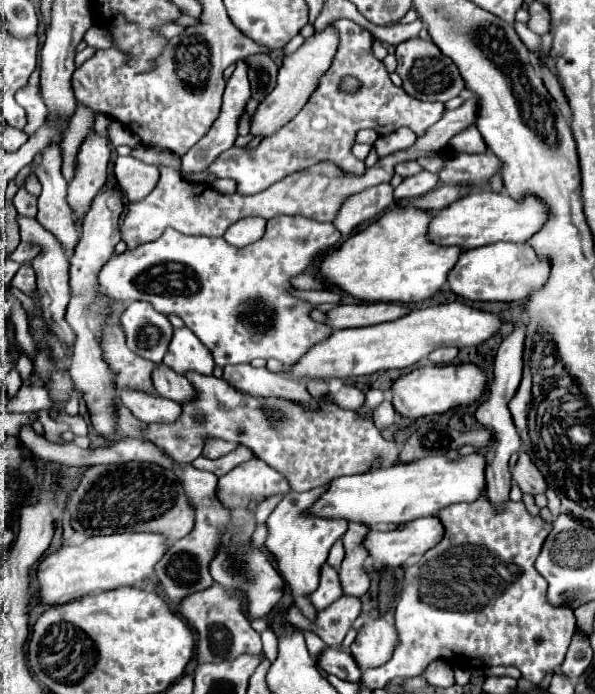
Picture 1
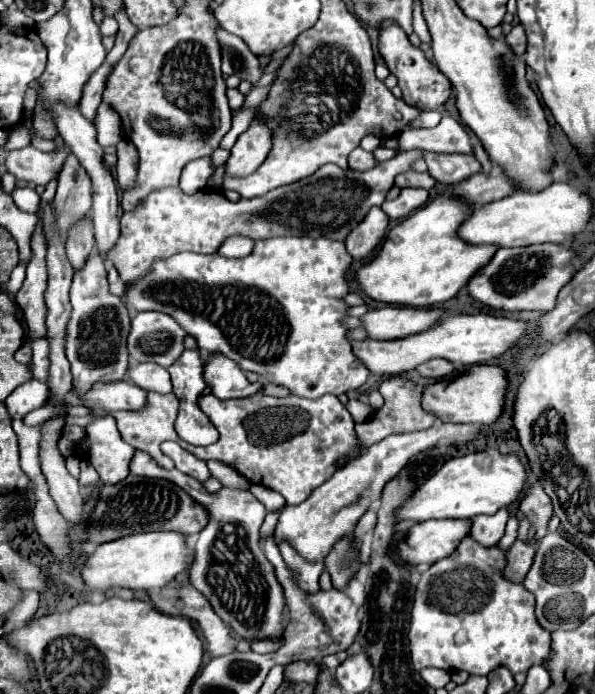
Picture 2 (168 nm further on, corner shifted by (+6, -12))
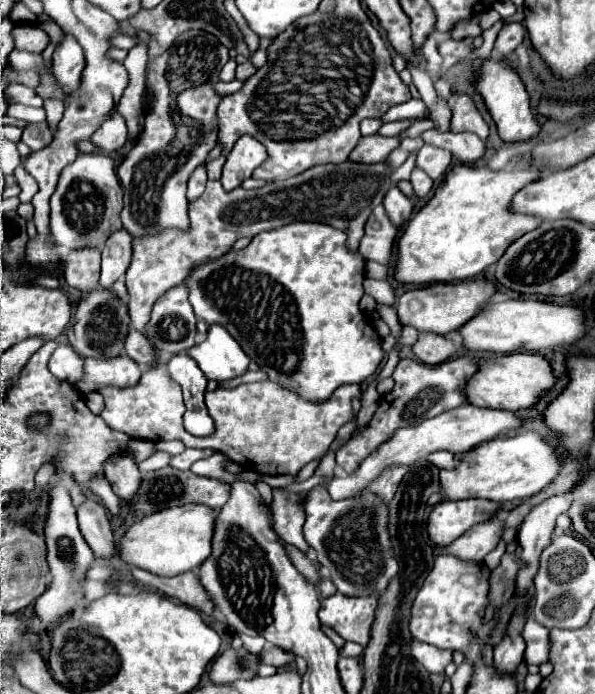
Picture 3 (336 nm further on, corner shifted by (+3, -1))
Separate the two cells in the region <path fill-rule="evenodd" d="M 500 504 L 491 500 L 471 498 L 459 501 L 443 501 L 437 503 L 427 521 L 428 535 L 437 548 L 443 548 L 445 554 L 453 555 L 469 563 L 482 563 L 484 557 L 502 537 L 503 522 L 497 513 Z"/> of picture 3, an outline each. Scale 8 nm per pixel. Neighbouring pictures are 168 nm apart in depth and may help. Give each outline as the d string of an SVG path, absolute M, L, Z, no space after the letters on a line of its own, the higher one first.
M471 498L437 503L427 521L428 535L437 548L447 548L468 529L496 516L500 504L491 500Z
M493 516L468 529L464 536L458 537L442 551L469 563L482 563L484 557L493 551L500 541L502 532L504 532L503 522L504 520L499 516Z

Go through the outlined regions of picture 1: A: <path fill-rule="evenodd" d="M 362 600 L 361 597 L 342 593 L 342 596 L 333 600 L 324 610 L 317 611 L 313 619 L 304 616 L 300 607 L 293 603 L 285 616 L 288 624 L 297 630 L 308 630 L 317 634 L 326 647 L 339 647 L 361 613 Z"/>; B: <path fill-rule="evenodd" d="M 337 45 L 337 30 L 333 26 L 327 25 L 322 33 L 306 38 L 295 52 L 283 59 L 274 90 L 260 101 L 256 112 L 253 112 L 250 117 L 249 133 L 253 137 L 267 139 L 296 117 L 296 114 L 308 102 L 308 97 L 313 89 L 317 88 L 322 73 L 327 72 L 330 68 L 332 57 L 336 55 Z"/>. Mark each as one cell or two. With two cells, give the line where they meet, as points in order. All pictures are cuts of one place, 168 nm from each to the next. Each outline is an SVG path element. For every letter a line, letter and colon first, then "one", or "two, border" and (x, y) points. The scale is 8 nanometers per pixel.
A: one
B: one

